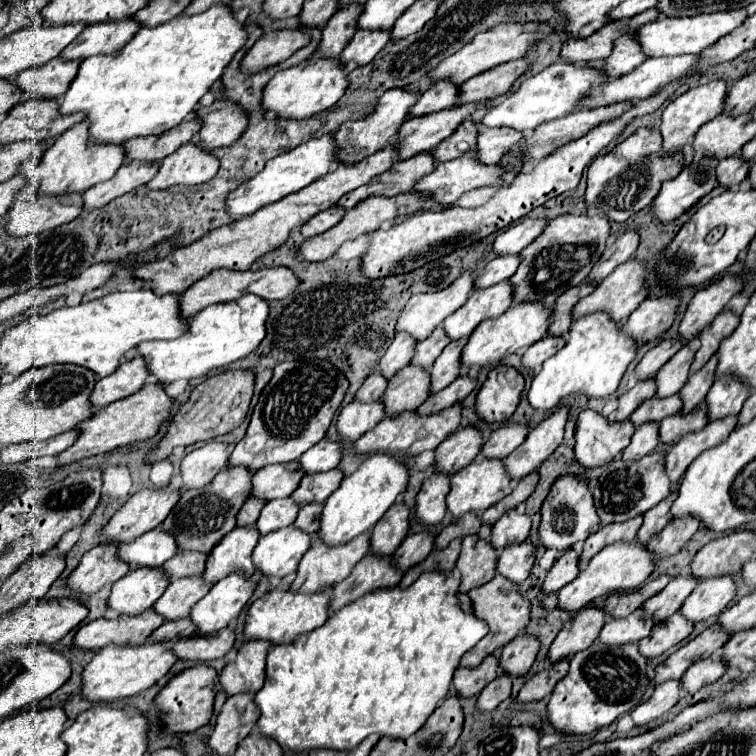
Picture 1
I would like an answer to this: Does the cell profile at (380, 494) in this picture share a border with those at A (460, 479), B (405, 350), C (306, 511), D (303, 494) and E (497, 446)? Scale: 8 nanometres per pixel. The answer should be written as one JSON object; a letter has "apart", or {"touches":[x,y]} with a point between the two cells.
{"A":"apart","B":"apart","C":{"touches":[319,519]},"D":{"touches":[334,489]},"E":"apart"}

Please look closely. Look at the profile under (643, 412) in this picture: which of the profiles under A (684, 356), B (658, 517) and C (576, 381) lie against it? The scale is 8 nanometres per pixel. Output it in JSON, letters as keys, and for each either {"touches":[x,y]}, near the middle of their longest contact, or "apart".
{"A":{"touches":[665,396]},"B":"apart","C":"apart"}

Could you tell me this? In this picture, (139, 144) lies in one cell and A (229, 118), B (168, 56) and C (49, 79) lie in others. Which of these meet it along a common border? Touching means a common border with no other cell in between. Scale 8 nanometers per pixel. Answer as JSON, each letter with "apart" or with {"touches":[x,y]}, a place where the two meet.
{"A":{"touches":[200,125]},"B":{"touches":[156,135]},"C":"apart"}

